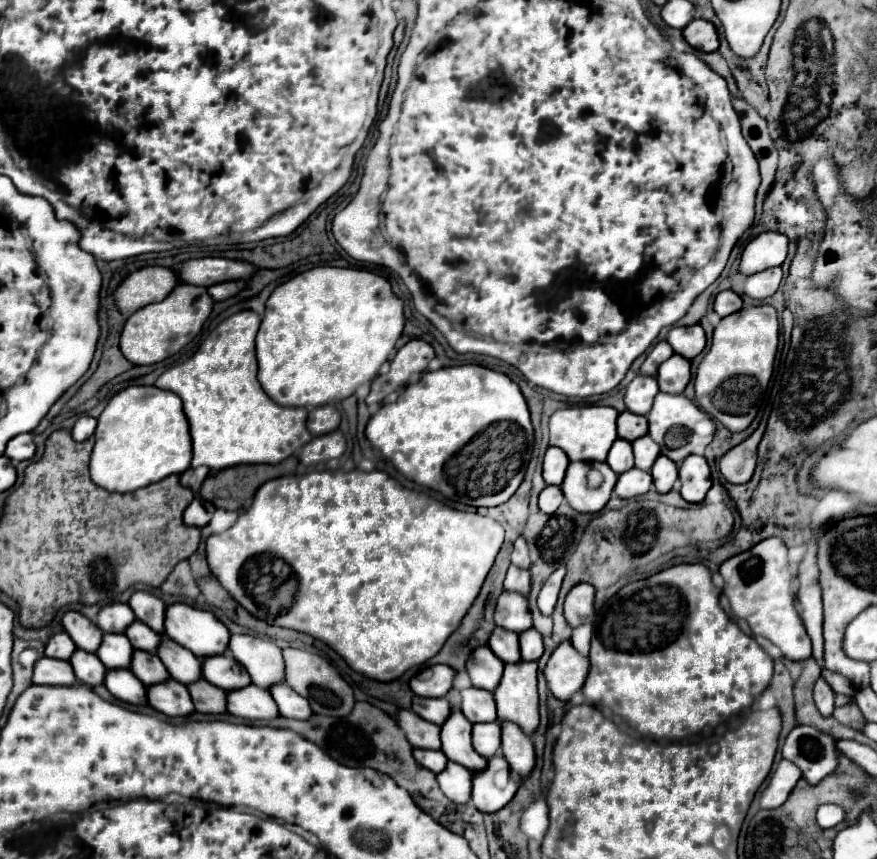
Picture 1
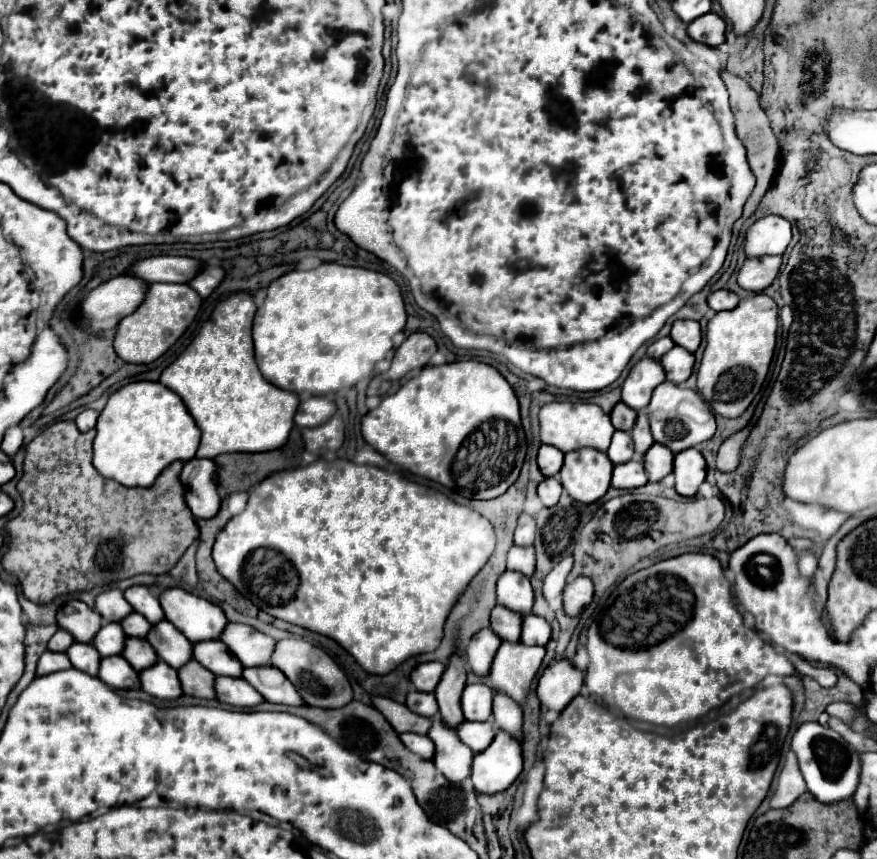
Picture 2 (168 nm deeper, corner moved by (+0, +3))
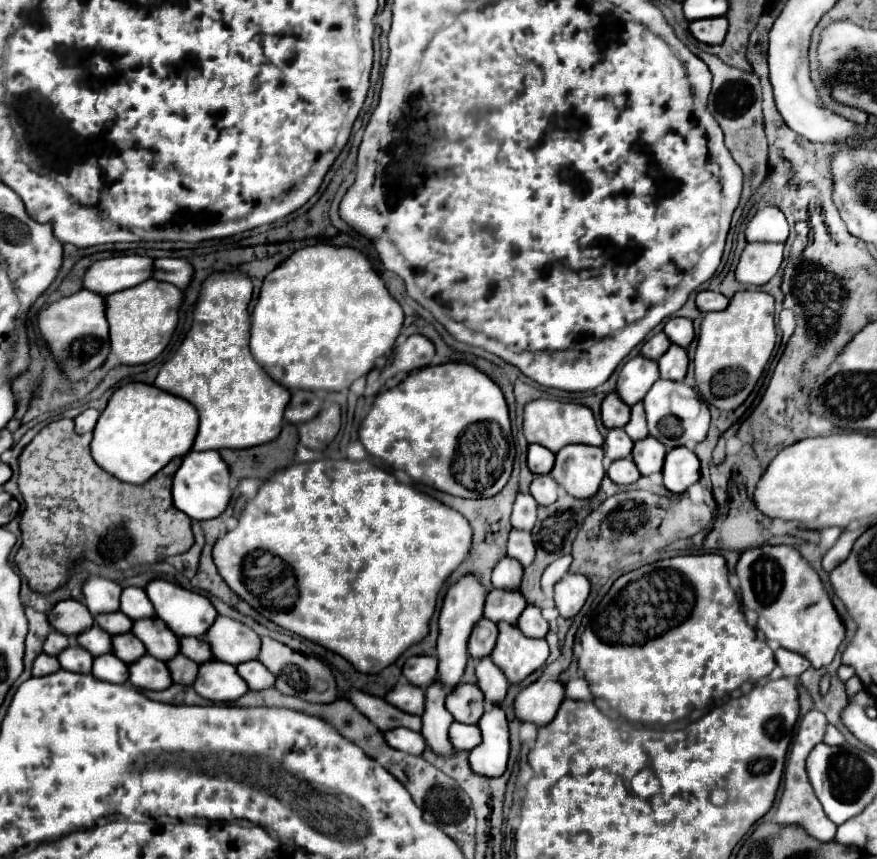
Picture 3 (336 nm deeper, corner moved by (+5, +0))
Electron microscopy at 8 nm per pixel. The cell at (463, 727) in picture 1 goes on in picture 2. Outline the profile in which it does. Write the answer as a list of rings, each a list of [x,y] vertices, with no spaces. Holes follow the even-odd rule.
[[[460,653],[450,659],[450,665],[442,675],[442,681],[434,691],[440,705],[440,717],[442,721],[448,721],[452,729],[456,729],[460,721],[464,721],[462,709],[460,709],[460,697],[462,697],[464,685],[466,685],[466,671],[462,667],[462,653]]]

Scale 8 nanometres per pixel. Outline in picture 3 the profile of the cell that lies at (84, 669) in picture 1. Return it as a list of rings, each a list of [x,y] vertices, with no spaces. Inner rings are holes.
[[[77,644],[65,648],[57,656],[57,660],[59,660],[59,664],[61,664],[63,670],[81,672],[81,674],[89,674],[91,672],[91,664],[93,664],[93,656],[85,648],[81,648]]]

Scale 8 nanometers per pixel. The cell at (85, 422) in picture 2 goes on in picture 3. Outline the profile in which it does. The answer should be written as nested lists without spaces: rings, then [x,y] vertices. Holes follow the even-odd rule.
[[[87,408],[85,412],[81,412],[77,418],[75,418],[75,432],[77,434],[85,434],[85,432],[91,432],[97,424],[97,418],[99,418],[99,412],[93,410],[93,408]]]

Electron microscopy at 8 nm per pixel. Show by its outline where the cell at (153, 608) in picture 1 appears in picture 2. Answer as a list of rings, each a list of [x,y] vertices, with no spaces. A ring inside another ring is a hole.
[[[134,585],[134,587],[128,587],[124,591],[124,597],[128,599],[128,603],[132,605],[132,609],[140,615],[144,615],[148,619],[148,623],[156,625],[164,619],[164,611],[160,607],[160,601],[158,597],[154,597],[148,587],[142,587],[142,585]]]

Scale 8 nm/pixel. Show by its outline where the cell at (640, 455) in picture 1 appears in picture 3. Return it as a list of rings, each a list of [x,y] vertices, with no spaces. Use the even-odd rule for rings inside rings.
[[[639,402],[631,408],[631,420],[625,424],[623,430],[631,436],[633,442],[637,442],[637,440],[641,440],[649,434],[647,432],[647,422],[645,422],[645,412],[643,412],[643,402]]]

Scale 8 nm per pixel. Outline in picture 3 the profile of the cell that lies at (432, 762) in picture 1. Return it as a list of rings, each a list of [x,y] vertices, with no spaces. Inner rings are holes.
[[[395,728],[395,730],[383,732],[383,736],[391,748],[407,752],[407,754],[421,756],[421,752],[425,750],[425,740],[419,732],[411,732],[407,728]]]

